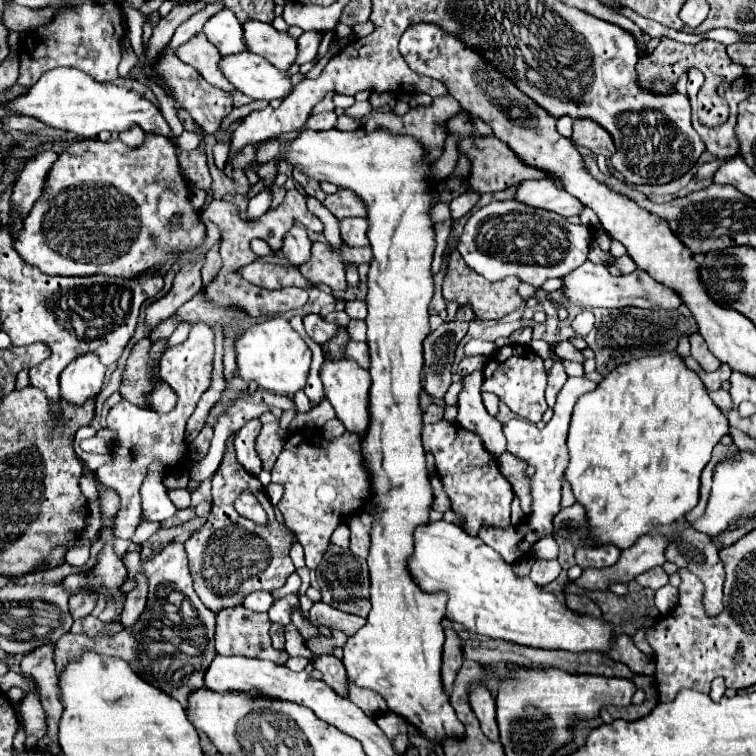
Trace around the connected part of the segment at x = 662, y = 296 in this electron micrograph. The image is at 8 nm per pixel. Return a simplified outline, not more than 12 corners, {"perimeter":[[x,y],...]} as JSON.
{"perimeter":[[586,260],[564,276],[582,308],[674,310],[680,296],[642,270],[616,278]]}

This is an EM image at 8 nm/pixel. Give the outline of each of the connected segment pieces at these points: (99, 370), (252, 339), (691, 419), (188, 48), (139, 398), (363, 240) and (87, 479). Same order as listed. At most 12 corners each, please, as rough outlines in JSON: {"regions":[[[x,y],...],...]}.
{"regions":[[[88,352],[60,374],[60,394],[82,404],[102,388],[106,366]],[[272,318],[238,340],[240,376],[264,390],[304,390],[312,350]],[[678,354],[578,400],[564,480],[588,544],[698,504],[728,434]],[[202,32],[176,56],[194,66],[206,82],[234,92],[220,70],[222,54]],[[148,338],[136,342],[120,386],[122,398],[150,408]],[[366,218],[340,220],[342,242],[368,246]],[[91,476],[80,479],[80,488],[88,501],[98,497],[96,484]]]}

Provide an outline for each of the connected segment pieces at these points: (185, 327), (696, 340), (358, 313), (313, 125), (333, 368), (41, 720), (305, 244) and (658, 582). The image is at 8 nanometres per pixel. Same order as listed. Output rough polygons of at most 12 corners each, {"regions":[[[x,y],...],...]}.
{"regions":[[[180,324],[168,338],[166,348],[176,346],[188,338],[190,324]],[[700,334],[690,338],[692,358],[712,372],[721,362],[708,350]],[[346,302],[346,312],[354,320],[364,320],[366,302]],[[334,112],[312,114],[300,128],[314,132],[334,128]],[[326,360],[320,380],[346,430],[368,428],[368,370]],[[28,694],[20,712],[26,734],[46,736],[46,710],[38,694]],[[292,226],[282,244],[290,264],[304,264],[310,238],[304,228]],[[652,568],[636,576],[644,588],[658,590],[668,584],[668,574],[662,568]]]}

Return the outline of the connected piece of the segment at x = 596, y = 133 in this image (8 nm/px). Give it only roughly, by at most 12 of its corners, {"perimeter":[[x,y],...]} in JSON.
{"perimeter":[[574,120],[574,144],[612,158],[608,132],[592,120]]}

